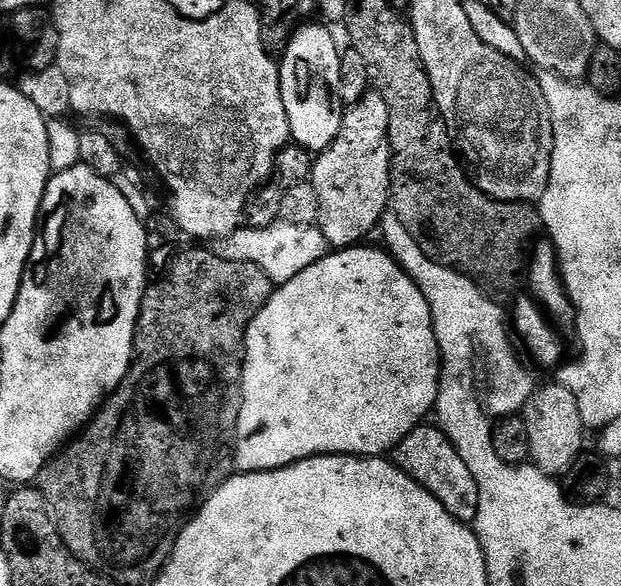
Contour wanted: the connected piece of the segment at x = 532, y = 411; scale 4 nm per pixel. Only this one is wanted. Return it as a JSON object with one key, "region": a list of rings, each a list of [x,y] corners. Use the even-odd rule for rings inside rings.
{"region":[[[541,384],[524,405],[522,416],[526,423],[526,435],[530,439],[530,461],[540,472],[556,479],[567,473],[574,462],[580,460],[585,452],[586,426],[582,423],[582,415],[578,415],[578,399],[570,395],[565,385]]]}

